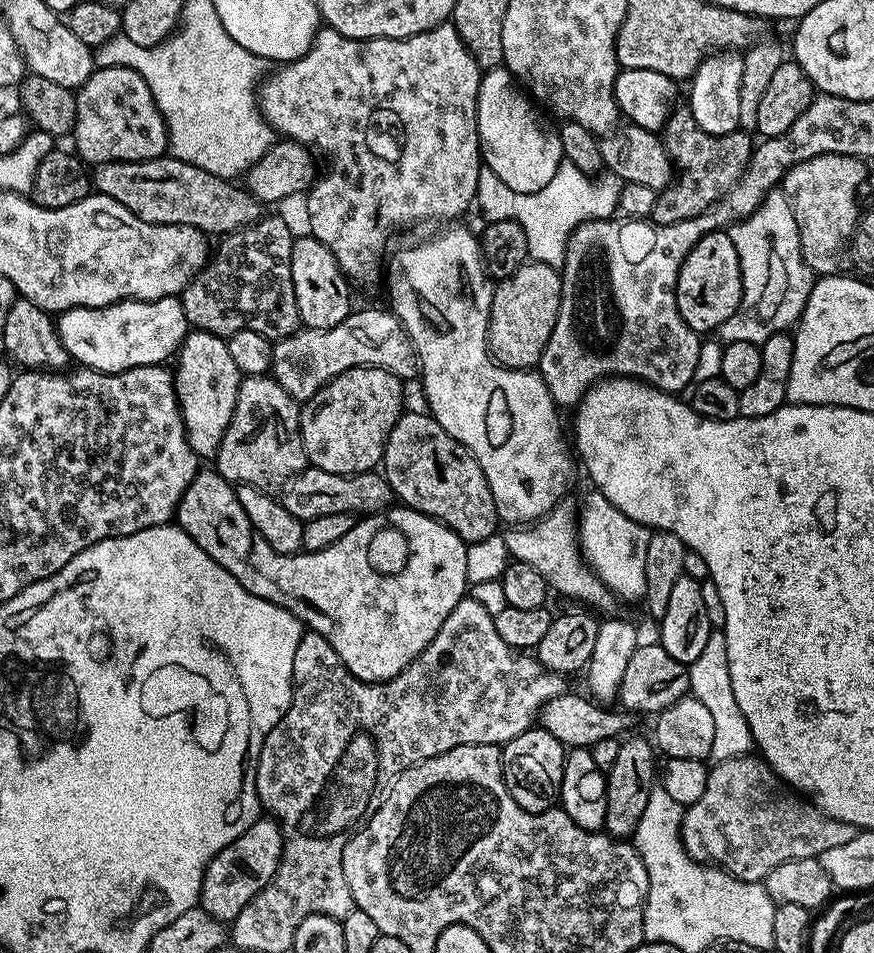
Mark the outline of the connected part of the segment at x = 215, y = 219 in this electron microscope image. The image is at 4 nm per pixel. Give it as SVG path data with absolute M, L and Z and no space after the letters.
M171 154L141 163L112 162L97 165L92 184L99 195L114 198L131 213L151 224L194 226L208 236L225 236L260 220L263 205L248 189L182 162Z

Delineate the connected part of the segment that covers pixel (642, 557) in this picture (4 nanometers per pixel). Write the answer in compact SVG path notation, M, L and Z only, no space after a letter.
M592 494L578 520L578 543L593 572L617 597L643 601L646 594L646 546L650 532L622 510Z

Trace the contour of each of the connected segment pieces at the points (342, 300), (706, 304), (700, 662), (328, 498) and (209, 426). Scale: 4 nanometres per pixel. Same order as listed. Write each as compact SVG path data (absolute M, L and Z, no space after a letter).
M310 234L297 235L292 241L290 274L294 278L294 298L298 298L300 323L305 328L333 328L354 310L348 293L350 281L338 266L334 254Z
M727 231L708 232L696 243L694 250L690 250L690 254L686 254L686 258L682 262L682 270L678 274L676 283L678 314L682 314L686 326L690 326L690 330L694 330L697 334L715 333L724 325L726 318L730 318L730 314L734 314L738 310L741 298L742 266L738 262L738 250L734 248L734 242L728 237Z
M713 630L702 654L688 665L688 687L706 710L710 710L714 721L714 746L710 746L713 761L729 760L735 756L747 756L753 751L752 731L746 722L746 714L738 707L734 698L734 686L730 682L730 658L726 654L726 638L723 631Z
M309 466L284 485L282 502L286 510L294 514L294 518L305 521L310 518L319 518L321 514L342 514L343 512L359 514L361 517L371 516L373 512L383 512L384 509L393 507L394 497L392 488L388 485L388 479L379 471L343 476Z
M197 330L185 336L175 364L176 395L180 397L180 411L184 413L184 429L190 446L201 458L215 457L222 434L226 434L226 426L230 426L234 414L242 373L234 366L234 358L230 358L225 337Z

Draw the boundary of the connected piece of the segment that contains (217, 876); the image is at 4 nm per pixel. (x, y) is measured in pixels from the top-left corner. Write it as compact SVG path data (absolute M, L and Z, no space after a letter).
M258 818L248 829L232 840L230 846L219 849L211 857L200 882L199 907L218 921L231 922L238 918L242 906L250 902L274 878L280 865L284 839L280 826L271 818Z

